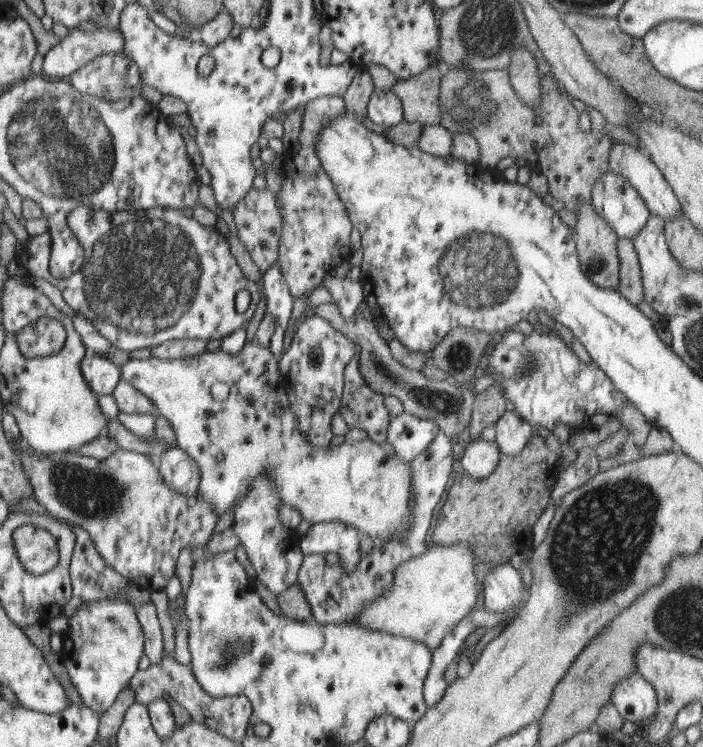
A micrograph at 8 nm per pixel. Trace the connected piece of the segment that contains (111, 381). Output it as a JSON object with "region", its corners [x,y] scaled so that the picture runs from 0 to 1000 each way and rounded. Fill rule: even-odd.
{"region":[[[125,473],[115,485],[115,497],[119,509],[131,523],[142,533],[145,529],[159,529],[171,509],[165,486],[159,487],[142,474]]]}

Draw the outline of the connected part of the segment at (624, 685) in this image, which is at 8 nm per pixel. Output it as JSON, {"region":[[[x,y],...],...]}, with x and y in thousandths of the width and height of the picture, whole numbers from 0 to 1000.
{"region":[[[905,900],[873,916],[869,940],[886,963],[919,968],[932,957],[935,932],[930,920]]]}

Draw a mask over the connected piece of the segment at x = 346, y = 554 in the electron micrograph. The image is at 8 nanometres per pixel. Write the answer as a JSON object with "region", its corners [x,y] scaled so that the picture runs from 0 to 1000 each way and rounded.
{"region":[[[458,697],[445,700],[432,719],[427,720],[425,732],[435,742],[478,739],[494,764],[502,762],[512,750],[509,708],[484,697]]]}

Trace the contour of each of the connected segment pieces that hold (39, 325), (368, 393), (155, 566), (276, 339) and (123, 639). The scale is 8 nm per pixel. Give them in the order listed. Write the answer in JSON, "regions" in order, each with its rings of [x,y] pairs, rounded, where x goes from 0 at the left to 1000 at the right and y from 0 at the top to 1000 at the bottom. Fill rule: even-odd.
{"regions":[[[[60,426],[28,442],[24,459],[36,478],[57,478],[85,471],[94,451],[95,444],[84,428]]],[[[505,459],[506,471],[491,493],[489,531],[482,553],[495,573],[511,573],[523,580],[525,589],[546,594],[549,576],[553,576],[552,550],[546,546],[543,530],[526,519],[512,497],[512,461]]],[[[26,588],[13,590],[20,594],[17,602],[24,602],[30,627],[34,627],[51,669],[77,695],[110,701],[128,712],[149,755],[213,794],[233,790],[239,778],[250,768],[253,744],[262,731],[292,731],[302,720],[313,691],[303,683],[300,672],[286,667],[282,657],[256,661],[242,653],[235,647],[226,624],[219,624],[206,608],[168,600],[154,613],[139,616],[100,604],[63,608],[48,602],[43,594],[30,601]]],[[[395,351],[387,355],[373,369],[374,384],[377,386],[377,418],[385,420],[391,428],[391,443],[384,454],[383,466],[400,482],[401,471],[404,471],[404,452],[413,420],[415,420],[415,410],[418,398],[411,390],[411,383],[405,376],[398,353]]],[[[174,803],[118,806],[111,818],[95,829],[97,841],[88,849],[91,866],[85,877],[94,888],[101,910],[117,930],[118,942],[145,956],[161,945],[168,930],[183,918],[185,910],[193,904],[199,881],[206,870],[206,846],[199,841],[192,814]]]]}

